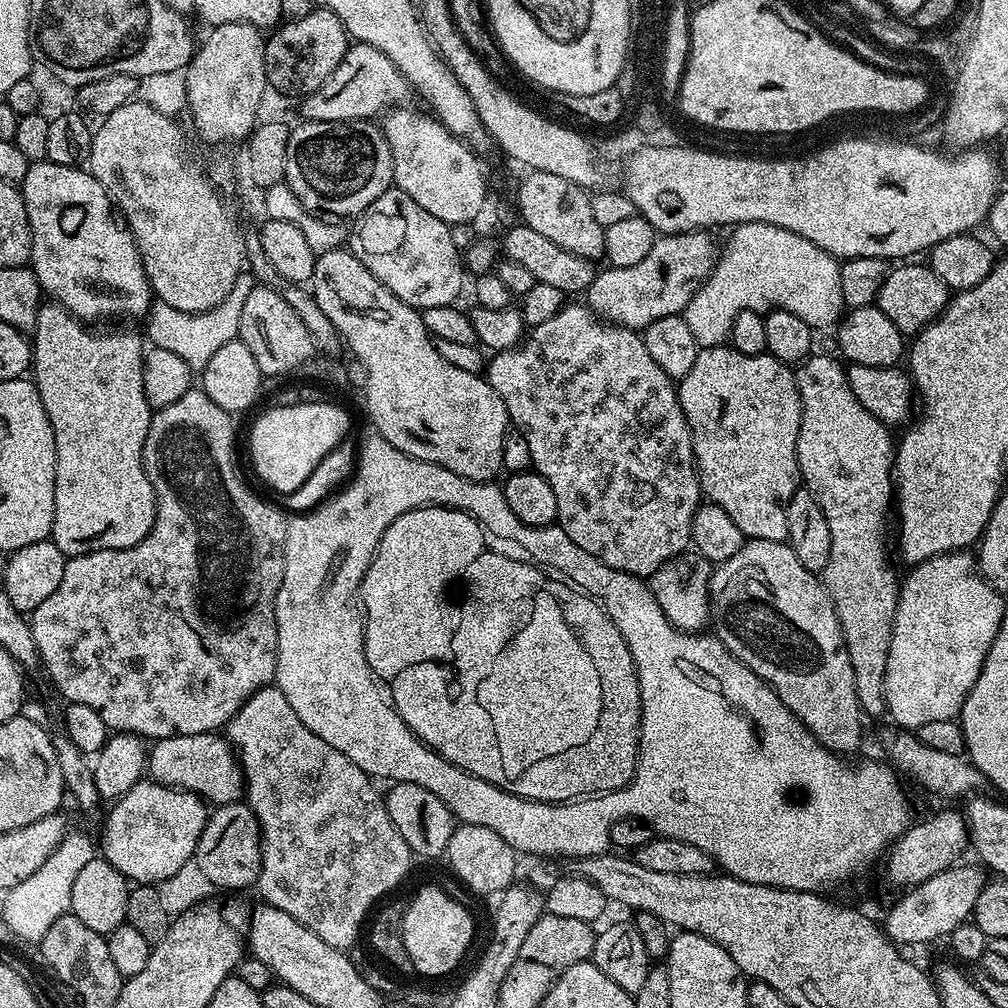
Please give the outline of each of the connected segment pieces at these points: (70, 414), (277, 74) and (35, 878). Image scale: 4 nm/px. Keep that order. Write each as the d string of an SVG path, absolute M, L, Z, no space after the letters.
M55 302L41 303L36 319L36 328L30 334L32 341L31 375L38 394L42 398L42 406L46 406L46 414L50 418L50 426L54 430L54 446L56 447L56 485L54 486L54 522L52 523L53 544L64 552L65 557L81 556L87 552L98 550L118 550L129 548L146 538L154 526L156 517L156 495L150 486L150 478L144 473L144 447L146 434L150 430L154 409L149 406L146 390L142 386L142 370L144 369L145 341L136 332L127 332L120 328L117 332L95 332L95 327L85 321L77 320L72 313L67 312L61 304Z
M313 7L312 12L306 14L306 18L281 23L264 42L269 89L273 93L281 92L284 96L309 96L322 86L322 82L326 82L326 78L334 74L334 70L338 70L349 47L348 32L342 26L338 14L328 8Z
M70 830L59 843L58 849L54 850L29 878L23 879L18 886L5 891L2 902L2 914L4 922L11 932L18 938L38 944L52 923L58 918L67 915L71 911L71 891L79 871L96 858L95 841L76 830Z

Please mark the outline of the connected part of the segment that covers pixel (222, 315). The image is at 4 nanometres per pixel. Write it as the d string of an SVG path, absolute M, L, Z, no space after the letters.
M240 275L234 282L230 294L226 294L226 298L222 298L222 302L218 302L218 306L214 306L205 312L183 312L182 310L174 310L174 306L166 306L159 302L153 303L146 316L146 321L148 320L148 336L146 332L147 343L151 347L170 350L173 354L178 354L178 358L182 358L182 362L186 362L193 370L203 370L206 362L210 362L210 357L221 346L226 346L226 342L230 342L239 337L240 323L242 322L242 305L246 303L246 294L250 294L250 290L253 287L254 280L251 275Z

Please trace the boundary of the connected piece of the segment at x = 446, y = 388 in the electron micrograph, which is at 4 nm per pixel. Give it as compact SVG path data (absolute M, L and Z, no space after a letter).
M347 247L317 255L310 291L318 306L322 306L322 314L335 326L339 339L348 343L351 355L369 368L369 382L362 397L368 403L368 416L376 427L373 429L386 438L386 442L414 458L454 470L454 474L462 478L491 481L501 475L504 467L502 442L510 431L508 411L502 398L498 398L483 375L466 374L466 370L450 366L450 362L438 354L433 337L424 325L424 317L417 309L390 294Z

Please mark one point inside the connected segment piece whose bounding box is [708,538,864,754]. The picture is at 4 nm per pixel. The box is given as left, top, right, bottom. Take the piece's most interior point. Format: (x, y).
(777, 617)

